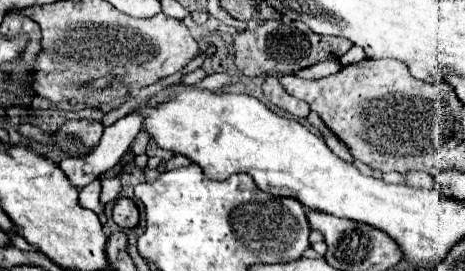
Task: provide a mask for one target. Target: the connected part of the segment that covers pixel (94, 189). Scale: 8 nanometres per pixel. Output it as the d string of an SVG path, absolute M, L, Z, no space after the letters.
M93 180L87 188L81 188L81 192L79 192L79 204L83 208L89 208L89 210L99 214L99 212L103 212L103 204L101 204L99 196L101 196L101 182Z

